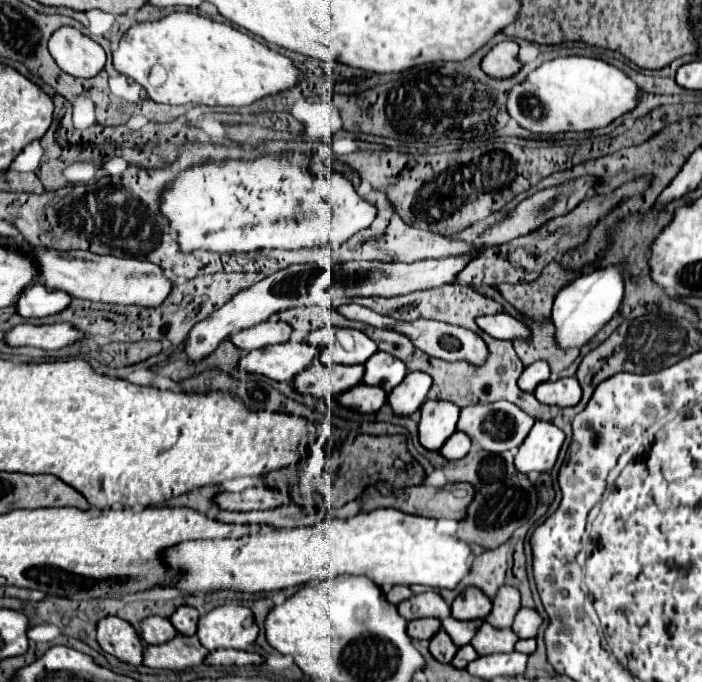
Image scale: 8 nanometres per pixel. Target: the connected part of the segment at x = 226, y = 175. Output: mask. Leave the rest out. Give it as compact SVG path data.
M288 151L280 158L263 156L257 160L227 160L221 164L209 162L203 166L193 166L171 184L171 188L161 198L161 212L169 218L171 230L179 236L179 246L183 252L211 250L211 252L251 252L259 248L311 248L319 244L337 246L351 238L355 232L365 230L375 220L375 206L367 204L341 174L329 180L311 176L306 170L309 156Z

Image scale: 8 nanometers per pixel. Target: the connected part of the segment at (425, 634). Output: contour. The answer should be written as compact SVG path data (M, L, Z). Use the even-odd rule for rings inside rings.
M421 618L421 620L413 620L407 626L407 634L413 640L431 640L441 628L441 620L437 618Z

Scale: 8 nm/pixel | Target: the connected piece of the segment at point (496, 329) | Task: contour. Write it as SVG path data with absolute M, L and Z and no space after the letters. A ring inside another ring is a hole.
M495 314L495 316L481 316L477 318L477 326L487 332L493 338L501 338L501 340L515 340L515 338L523 338L529 340L529 330L515 318L511 318L509 314Z

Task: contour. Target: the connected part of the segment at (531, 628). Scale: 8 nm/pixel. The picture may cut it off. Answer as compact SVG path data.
M521 608L513 620L511 630L519 636L519 638L535 638L537 628L541 626L541 616L537 614L537 610L533 608Z

